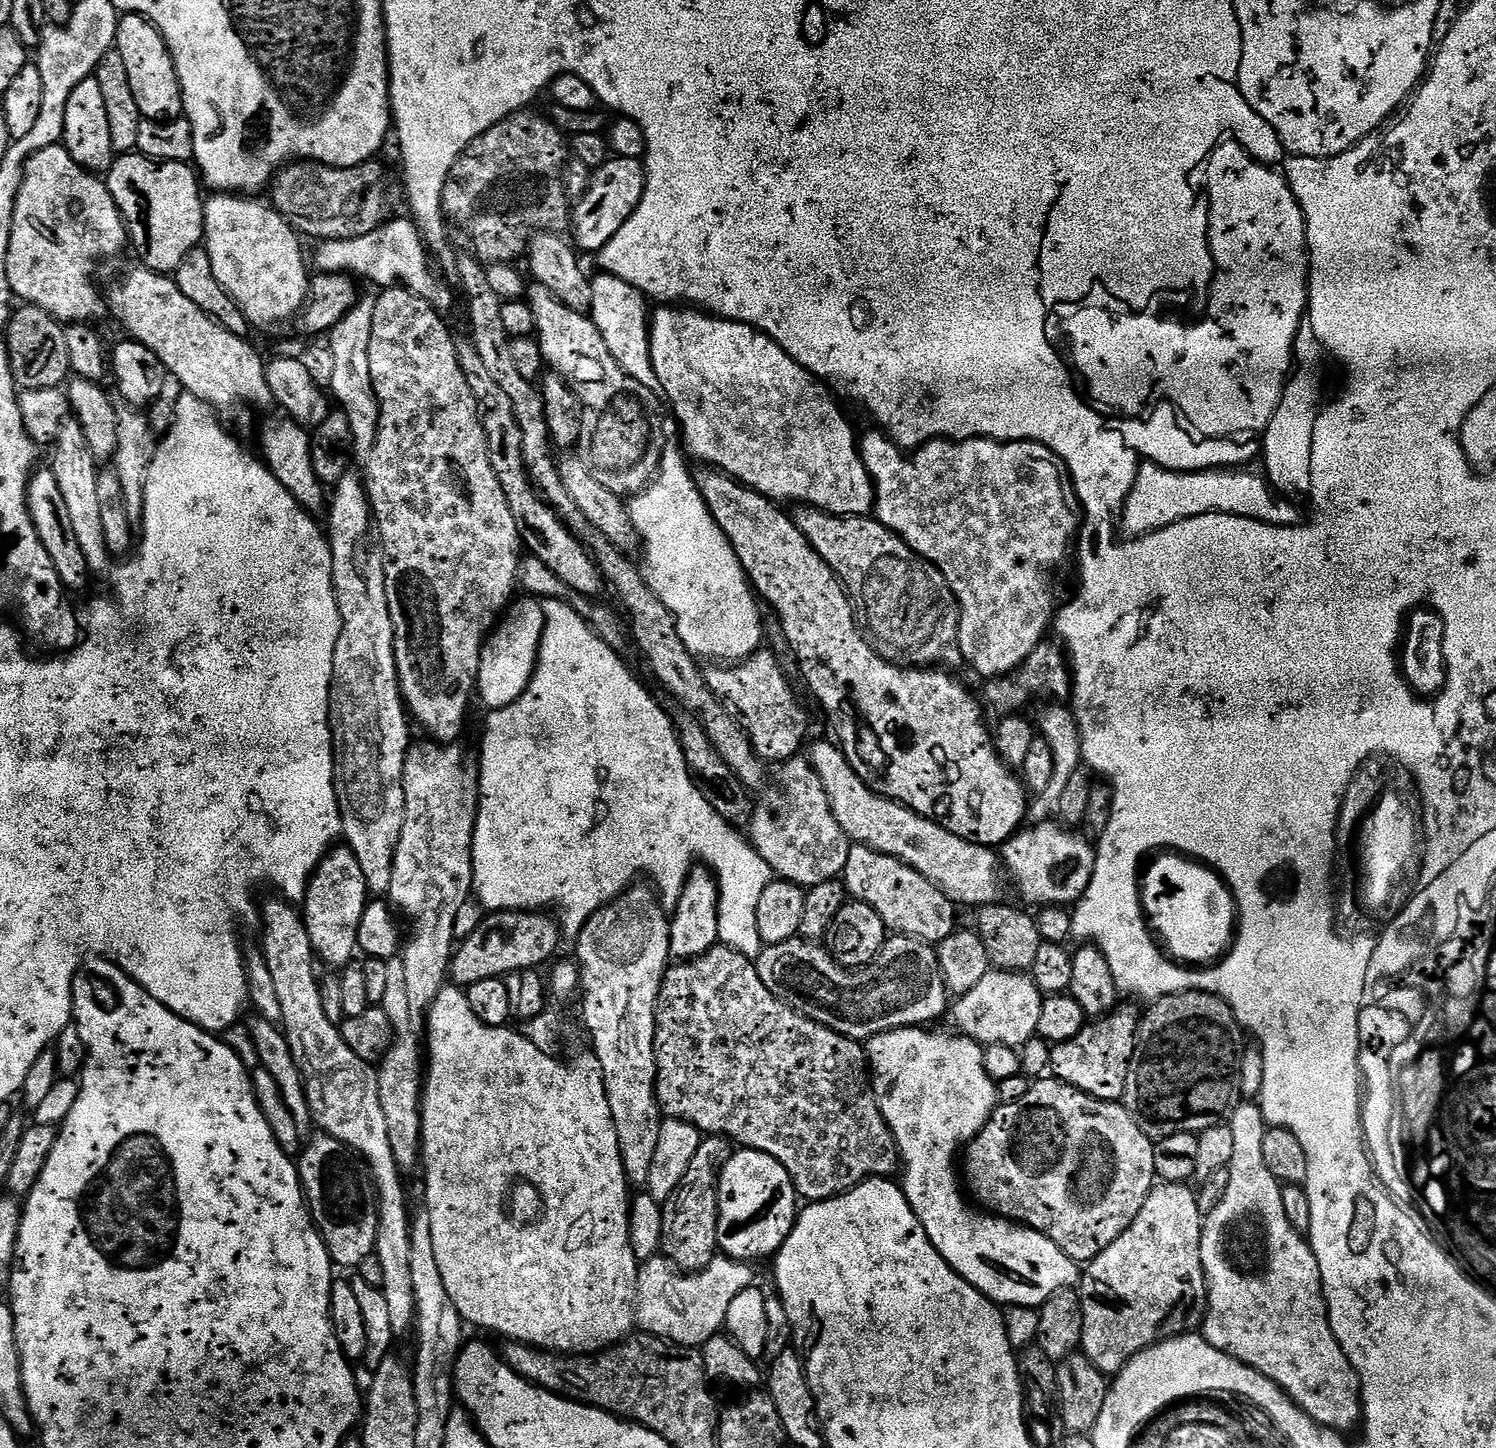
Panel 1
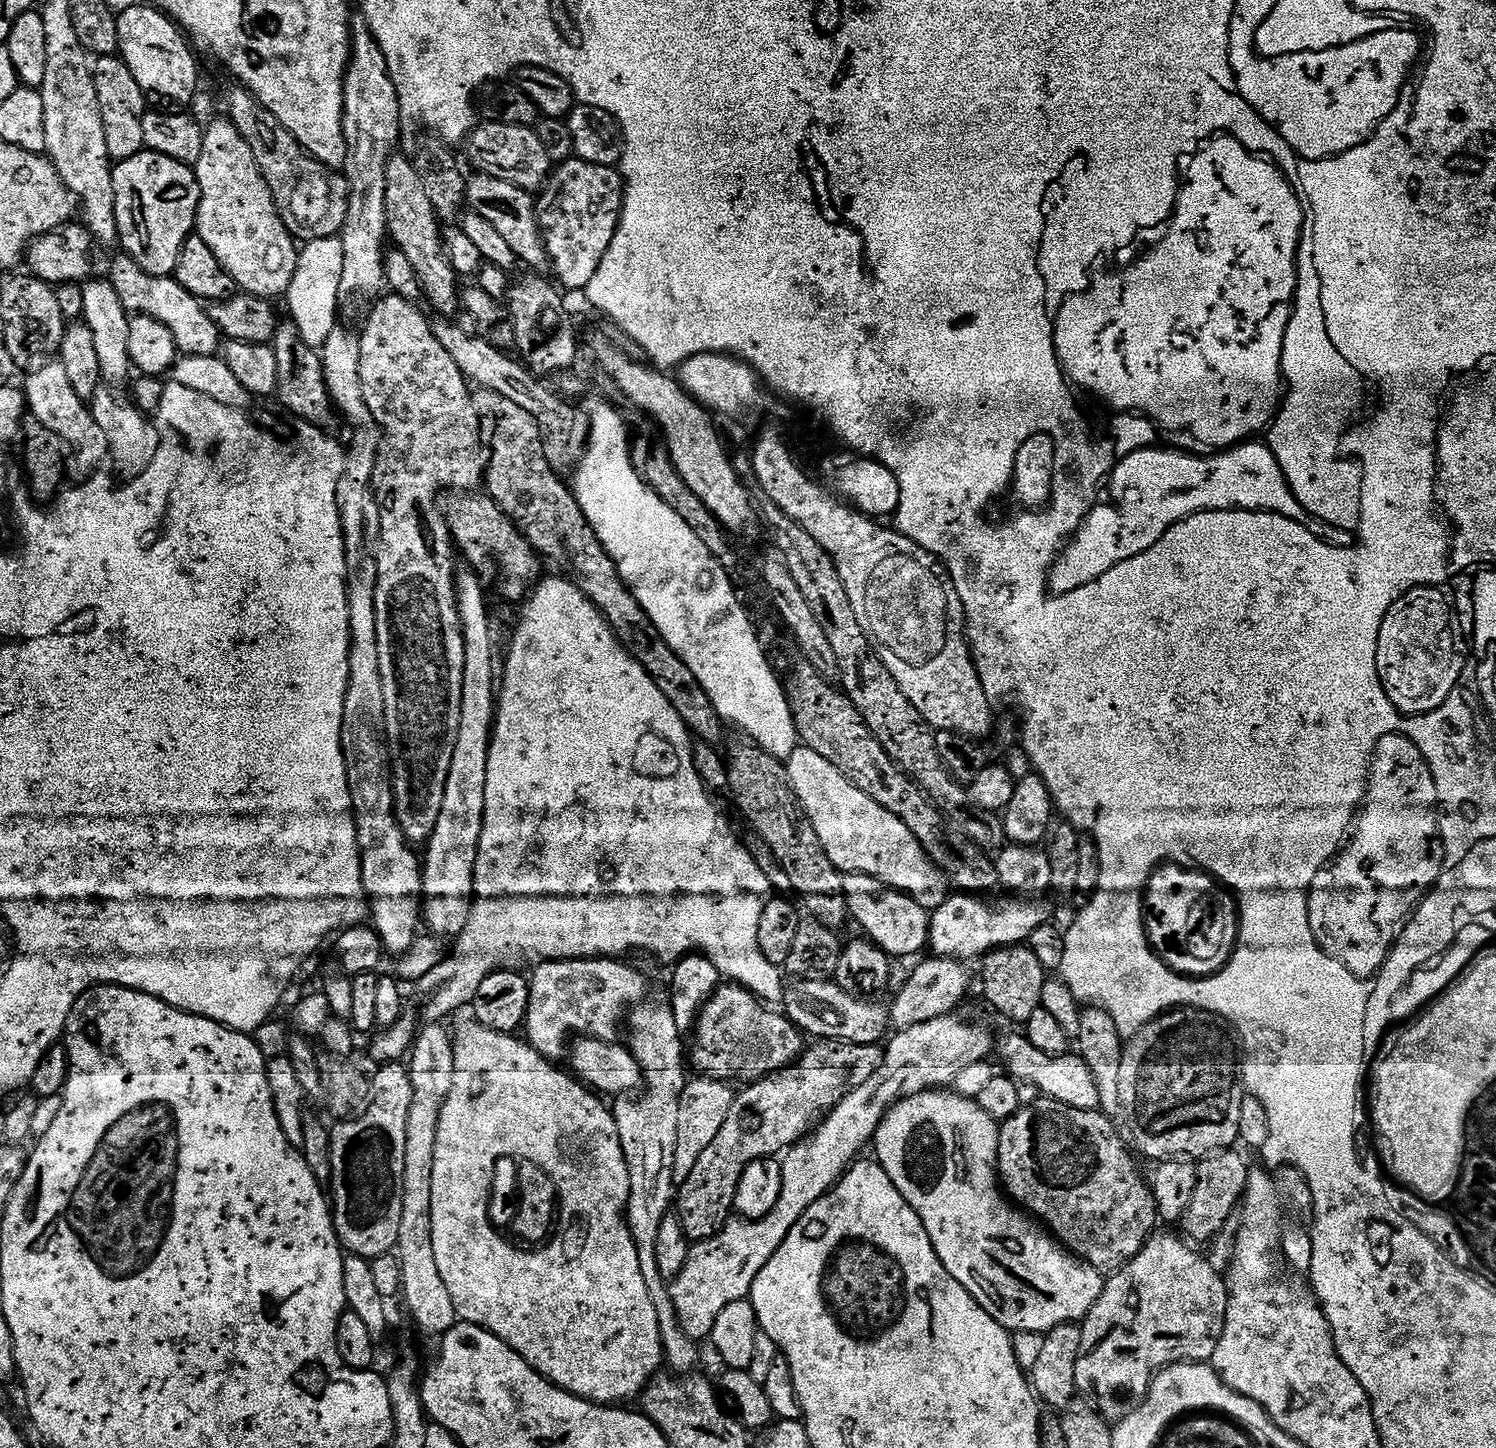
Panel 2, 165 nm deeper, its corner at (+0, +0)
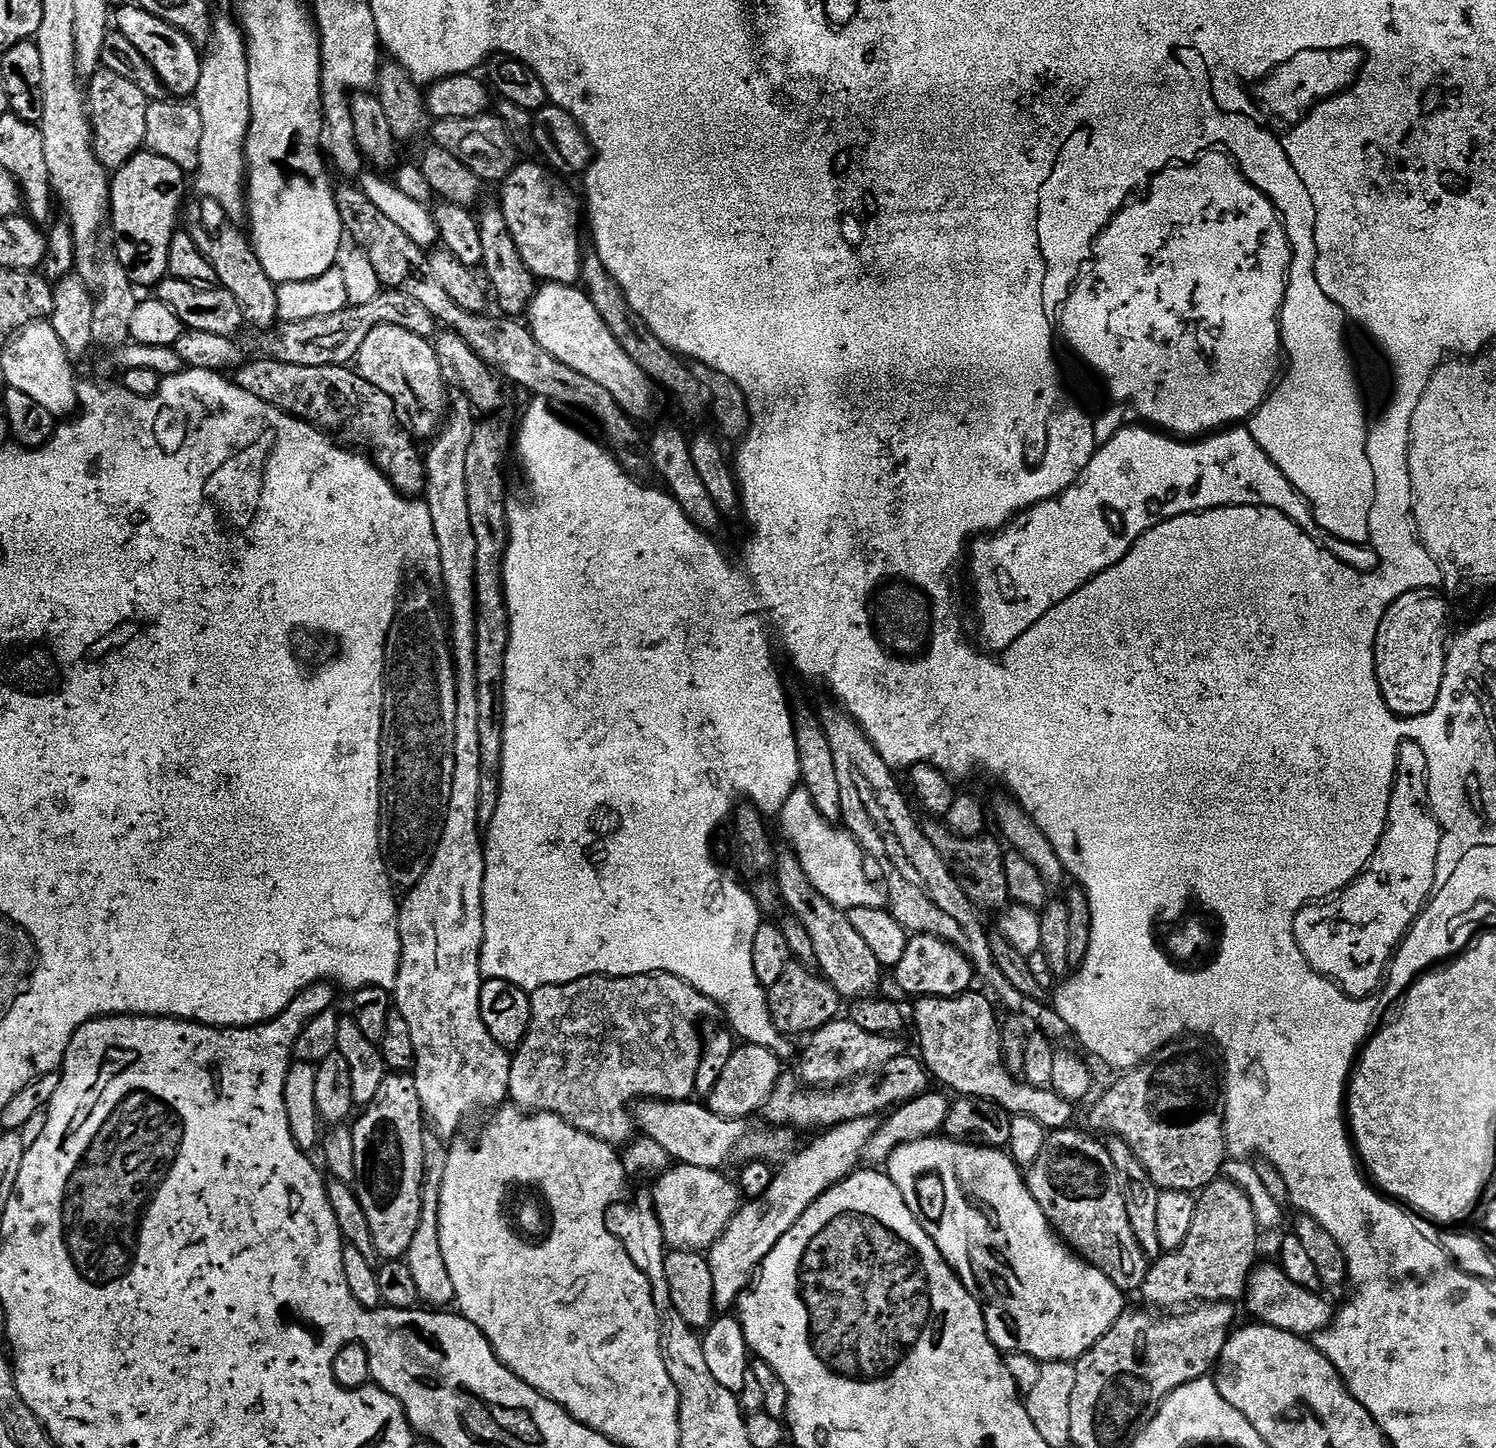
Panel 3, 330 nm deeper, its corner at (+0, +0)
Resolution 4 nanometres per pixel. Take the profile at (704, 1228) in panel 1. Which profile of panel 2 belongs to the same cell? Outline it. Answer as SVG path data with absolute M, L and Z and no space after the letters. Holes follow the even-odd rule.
M839 1040L813 1044L816 1045L813 1048L811 1045L794 1066L771 1072L764 1079L749 1083L745 1092L736 1092L736 1101L734 1106L730 1106L726 1122L722 1122L722 1130L718 1130L714 1142L706 1146L702 1158L698 1158L694 1170L690 1170L690 1178L679 1185L678 1195L674 1200L675 1215L679 1216L682 1230L688 1235L689 1241L708 1240L724 1229L736 1206L738 1182L750 1162L776 1158L787 1153L793 1144L805 1139L813 1131L814 1125L823 1121L838 1106L838 1102L842 1102L849 1090L862 1086L862 1082L866 1082L884 1061L884 1048L880 1044L845 1044Z

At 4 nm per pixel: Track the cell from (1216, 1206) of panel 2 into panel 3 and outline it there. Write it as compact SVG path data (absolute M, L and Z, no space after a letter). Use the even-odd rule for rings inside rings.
M1217 1178L1199 1193L1194 1226L1190 1226L1186 1242L1177 1252L1164 1252L1149 1263L1139 1295L1156 1310L1180 1310L1201 1302L1243 1301L1246 1281L1258 1260L1256 1232L1250 1198L1234 1181Z

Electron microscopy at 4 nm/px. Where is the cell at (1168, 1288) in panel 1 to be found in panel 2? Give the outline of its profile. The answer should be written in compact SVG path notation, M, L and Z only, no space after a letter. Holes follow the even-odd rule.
M1157 1231L1148 1237L1148 1241L1142 1246L1142 1250L1130 1262L1126 1262L1115 1272L1111 1273L1104 1281L1102 1294L1094 1306L1088 1312L1082 1321L1082 1350L1078 1350L1078 1366L1074 1370L1076 1379L1076 1391L1085 1401L1091 1403L1092 1407L1109 1422L1119 1422L1135 1412L1144 1399L1148 1396L1148 1391L1152 1385L1152 1380L1161 1368L1166 1368L1170 1364L1177 1362L1208 1362L1211 1361L1212 1355L1218 1342L1220 1334L1224 1329L1224 1315L1228 1305L1228 1285L1225 1277L1216 1273L1216 1268L1204 1256L1199 1256L1195 1252L1193 1245L1187 1239L1179 1235L1171 1236L1168 1232Z

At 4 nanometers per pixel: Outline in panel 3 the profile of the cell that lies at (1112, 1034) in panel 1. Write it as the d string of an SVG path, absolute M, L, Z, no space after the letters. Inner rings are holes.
M969 990L961 996L922 996L915 1001L916 1009L910 1012L910 1020L916 1023L916 1040L920 1043L919 1059L933 1077L945 1084L945 1089L953 1088L960 1096L986 1098L1002 1106L1012 1117L1029 1116L1047 1130L1066 1128L1073 1123L1073 1101L1062 1098L1053 1088L1035 1088L1033 1084L1012 1076L1004 1065L1001 1038L1001 1021L996 1021L993 1001L987 995L979 996L976 990Z

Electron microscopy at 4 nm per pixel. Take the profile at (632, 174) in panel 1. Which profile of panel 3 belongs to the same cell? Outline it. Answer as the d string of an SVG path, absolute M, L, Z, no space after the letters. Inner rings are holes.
M517 163L514 171L499 185L498 205L526 270L540 282L575 285L581 279L582 204L563 183L567 184L543 163Z

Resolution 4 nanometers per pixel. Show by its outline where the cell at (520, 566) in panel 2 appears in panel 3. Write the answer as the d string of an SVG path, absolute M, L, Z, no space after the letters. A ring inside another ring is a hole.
M271 358L263 359L252 360L249 364L241 363L235 369L234 383L241 391L258 398L263 404L274 406L278 411L285 412L287 416L292 416L295 420L311 424L312 427L320 429L321 432L341 445L360 446L356 444L365 444L369 448L367 451L376 467L387 475L388 481L396 487L401 496L416 498L425 491L426 477L421 449L419 452L412 445L413 437L410 435L409 429L402 423L396 405L392 403L389 396L382 394L382 390L378 390L373 384L366 382L360 377L359 372L348 366L290 366L286 362L278 362Z

